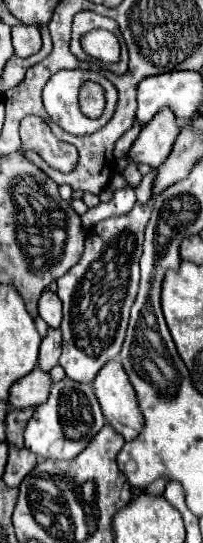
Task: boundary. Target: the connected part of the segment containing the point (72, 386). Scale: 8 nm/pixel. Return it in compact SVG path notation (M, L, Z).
M63 378L61 382L53 384L47 402L41 404L31 416L31 422L27 424L27 430L25 430L25 446L43 458L71 460L81 450L87 448L87 444L103 428L103 424L105 424L105 418L93 388L89 384Z

